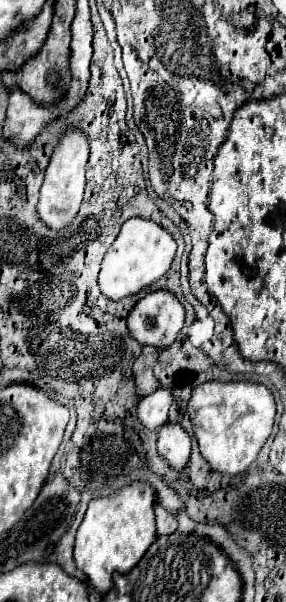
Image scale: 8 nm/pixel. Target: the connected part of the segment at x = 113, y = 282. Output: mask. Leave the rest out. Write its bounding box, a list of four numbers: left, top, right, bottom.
[99,218,177,300]

